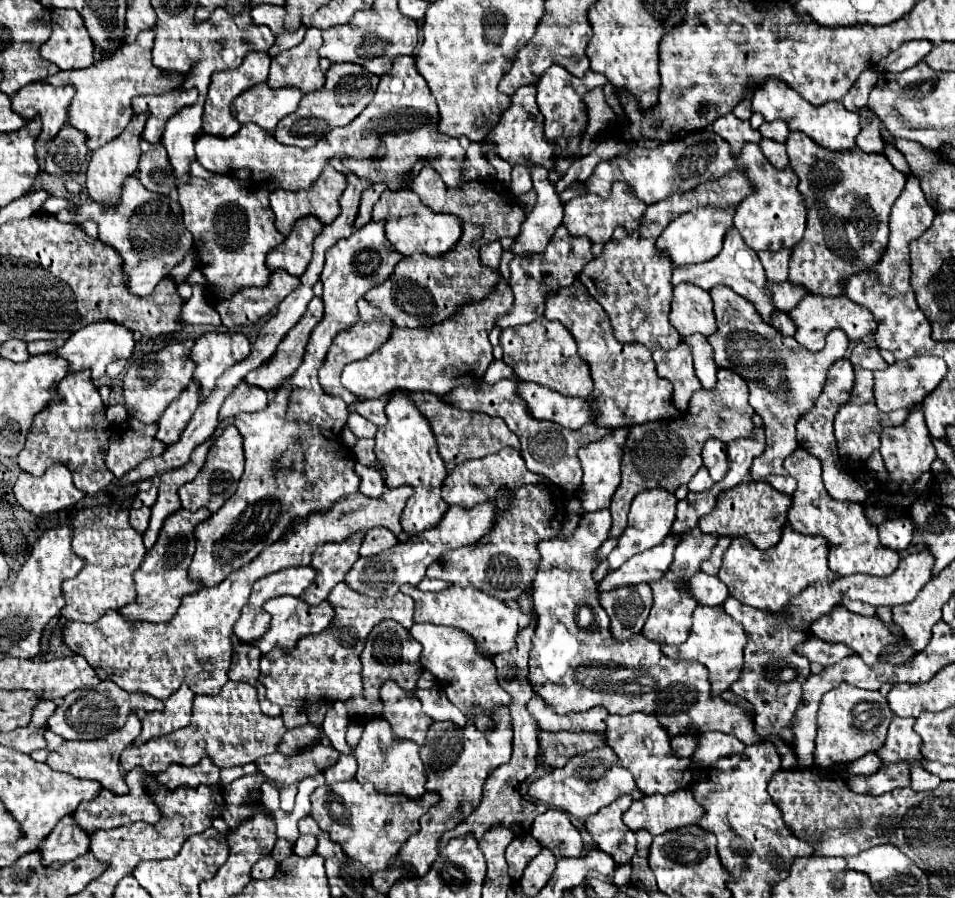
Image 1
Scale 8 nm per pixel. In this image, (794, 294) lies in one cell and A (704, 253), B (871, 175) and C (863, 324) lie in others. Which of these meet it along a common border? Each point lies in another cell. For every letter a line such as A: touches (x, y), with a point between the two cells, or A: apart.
A: apart
B: touches (798, 285)
C: touches (797, 302)

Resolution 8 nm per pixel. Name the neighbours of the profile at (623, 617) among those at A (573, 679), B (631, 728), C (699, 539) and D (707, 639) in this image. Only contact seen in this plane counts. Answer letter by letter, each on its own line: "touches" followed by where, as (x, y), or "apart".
A: touches (609, 622)
B: apart
C: touches (650, 607)
D: apart

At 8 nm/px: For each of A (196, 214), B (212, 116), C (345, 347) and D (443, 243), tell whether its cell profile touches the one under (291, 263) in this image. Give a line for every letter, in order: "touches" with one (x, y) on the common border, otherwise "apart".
A: touches (268, 252)
B: apart
C: apart
D: apart

